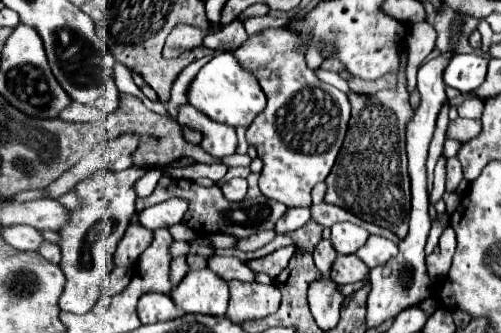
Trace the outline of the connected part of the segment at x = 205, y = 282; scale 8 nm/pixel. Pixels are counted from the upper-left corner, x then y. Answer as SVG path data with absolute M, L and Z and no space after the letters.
M189 270L185 278L171 290L171 300L185 312L221 316L227 312L229 288L213 270Z

